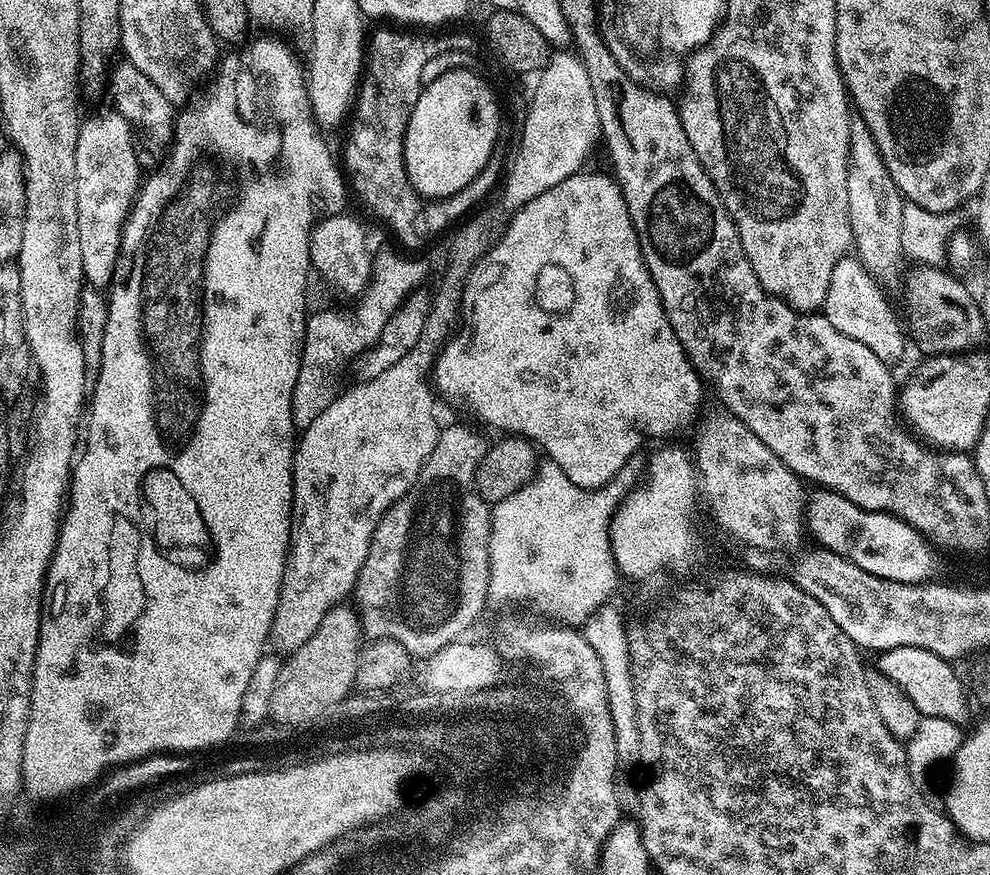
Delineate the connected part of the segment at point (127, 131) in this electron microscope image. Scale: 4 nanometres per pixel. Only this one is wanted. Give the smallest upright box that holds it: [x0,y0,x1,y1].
[74,112,142,290]

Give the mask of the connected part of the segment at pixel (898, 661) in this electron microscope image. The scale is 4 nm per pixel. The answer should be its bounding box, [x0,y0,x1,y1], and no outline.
[878,646,968,724]

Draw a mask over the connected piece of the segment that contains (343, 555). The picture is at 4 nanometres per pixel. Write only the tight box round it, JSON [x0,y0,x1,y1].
[270,348,442,654]

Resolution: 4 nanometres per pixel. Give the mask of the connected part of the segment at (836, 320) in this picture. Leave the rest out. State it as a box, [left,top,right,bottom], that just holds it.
[822,256,908,364]

